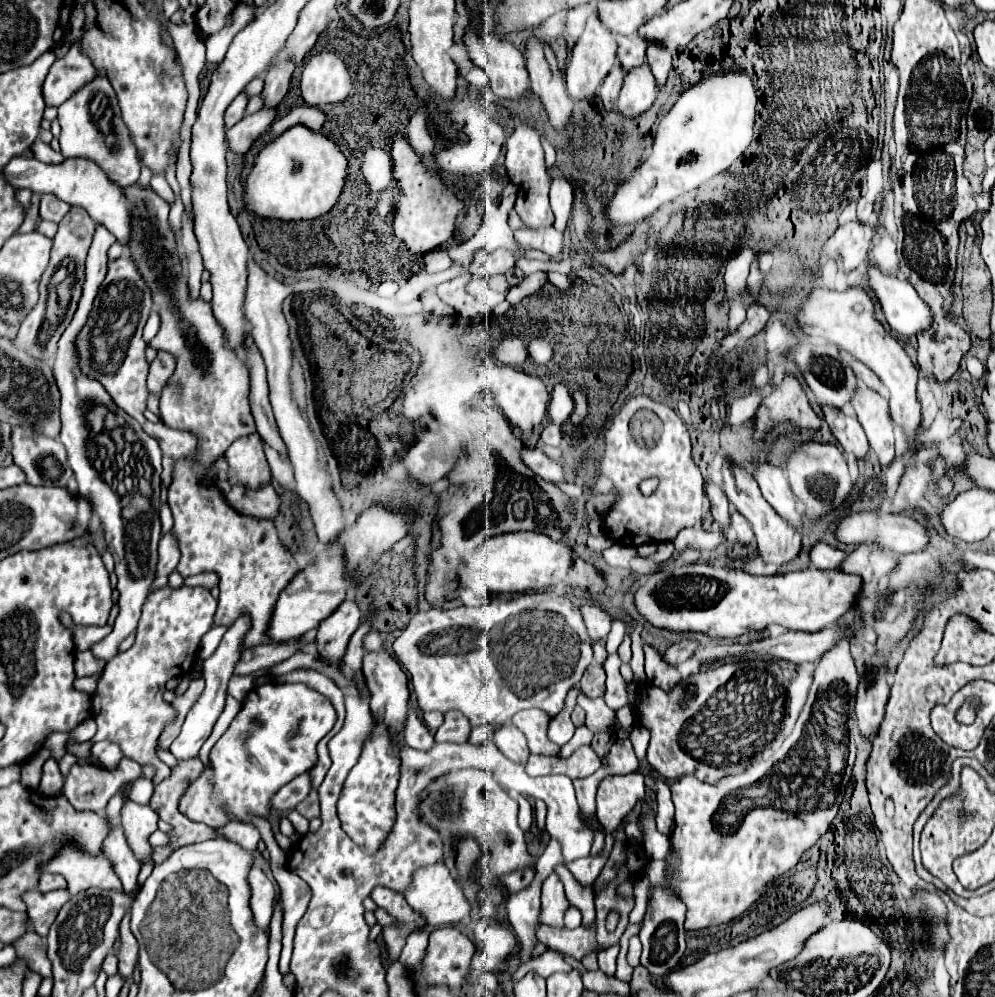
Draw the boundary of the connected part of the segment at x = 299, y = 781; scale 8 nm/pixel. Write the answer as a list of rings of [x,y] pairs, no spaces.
[[[304,772],[300,776],[296,776],[290,784],[286,784],[278,790],[278,794],[272,800],[272,808],[274,810],[292,810],[292,808],[296,808],[310,794],[310,788],[312,788],[310,782],[312,782],[310,772]]]

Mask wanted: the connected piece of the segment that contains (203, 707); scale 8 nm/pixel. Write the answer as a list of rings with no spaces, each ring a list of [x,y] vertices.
[[[246,616],[238,618],[238,620],[234,622],[234,626],[224,634],[218,650],[216,650],[210,658],[204,660],[202,676],[204,676],[204,680],[206,680],[206,688],[204,688],[202,696],[198,698],[198,702],[196,702],[196,704],[192,706],[192,710],[188,712],[180,736],[178,736],[178,738],[172,742],[172,746],[170,746],[170,752],[172,752],[178,760],[186,760],[186,758],[198,756],[200,746],[202,746],[204,740],[210,736],[212,726],[214,726],[214,722],[218,720],[218,716],[220,716],[220,712],[222,712],[222,708],[224,708],[226,686],[228,686],[228,680],[230,680],[232,672],[234,672],[234,664],[238,662],[238,658],[240,658],[240,654],[242,654],[242,652],[240,652],[240,648],[242,648],[242,636],[248,632],[248,626],[250,626],[250,622],[248,622]]]

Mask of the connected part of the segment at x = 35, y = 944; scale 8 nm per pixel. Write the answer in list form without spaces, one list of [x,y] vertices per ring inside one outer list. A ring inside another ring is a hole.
[[[30,932],[22,940],[18,940],[16,954],[26,958],[28,960],[28,968],[38,972],[42,978],[52,978],[50,960],[46,958],[46,944],[36,932]]]

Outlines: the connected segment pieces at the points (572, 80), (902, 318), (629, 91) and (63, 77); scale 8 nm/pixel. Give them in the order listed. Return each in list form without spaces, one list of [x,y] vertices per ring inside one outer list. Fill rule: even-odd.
[[[592,14],[586,22],[586,28],[580,36],[580,40],[576,42],[576,46],[572,48],[572,58],[570,58],[570,66],[566,68],[566,92],[570,94],[572,100],[580,100],[580,98],[588,98],[594,96],[602,78],[612,70],[614,60],[616,60],[616,40],[614,34],[602,26],[602,20],[598,18],[598,14]]]
[[[876,268],[868,270],[870,288],[880,300],[886,322],[902,336],[918,336],[930,330],[934,314],[930,306],[918,296],[908,280],[898,276],[886,276]]]
[[[644,62],[638,68],[632,68],[626,78],[624,86],[620,90],[618,108],[624,116],[636,118],[644,110],[648,110],[656,98],[656,78],[650,72],[650,66]]]
[[[74,42],[66,56],[58,58],[52,64],[42,84],[42,96],[48,106],[60,106],[62,102],[68,100],[68,96],[72,96],[78,88],[82,88],[82,84],[90,82],[94,76],[96,76],[94,66]]]

